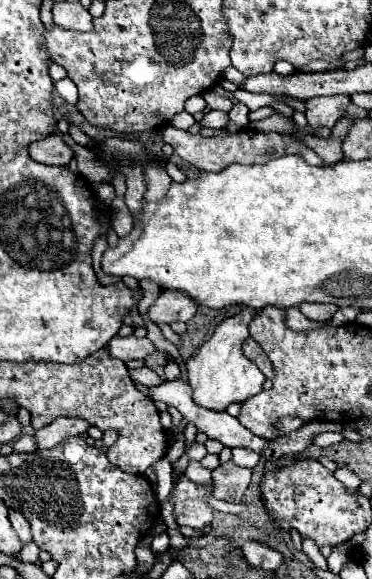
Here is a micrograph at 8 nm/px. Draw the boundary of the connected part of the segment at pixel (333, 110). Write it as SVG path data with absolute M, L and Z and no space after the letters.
M320 96L306 102L306 120L312 128L326 126L332 128L336 120L342 118L342 112L346 112L350 104L348 96Z

